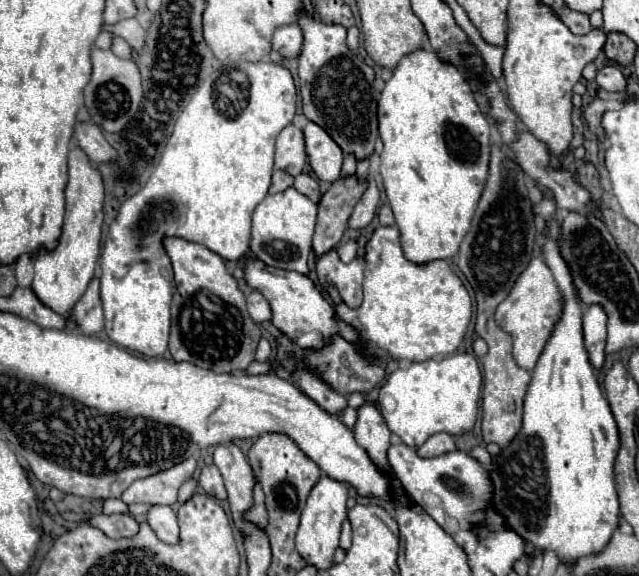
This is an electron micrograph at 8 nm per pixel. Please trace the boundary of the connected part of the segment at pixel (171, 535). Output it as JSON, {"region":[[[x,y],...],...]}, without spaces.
{"region":[[[153,505],[147,511],[147,523],[155,531],[155,535],[165,543],[177,543],[179,541],[179,525],[175,511],[165,505]]]}

